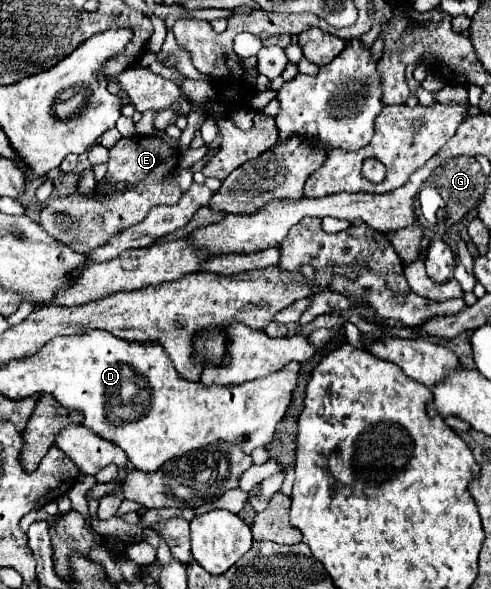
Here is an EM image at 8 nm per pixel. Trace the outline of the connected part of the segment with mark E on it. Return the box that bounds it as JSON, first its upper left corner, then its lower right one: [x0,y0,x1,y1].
[40,137,180,253]

